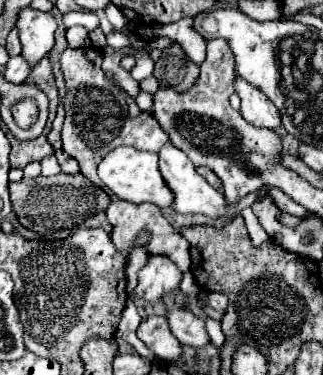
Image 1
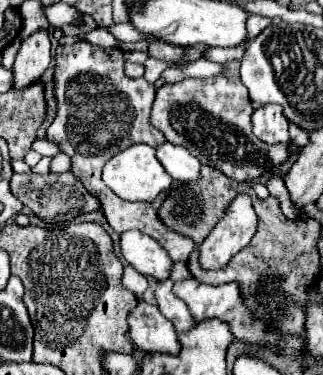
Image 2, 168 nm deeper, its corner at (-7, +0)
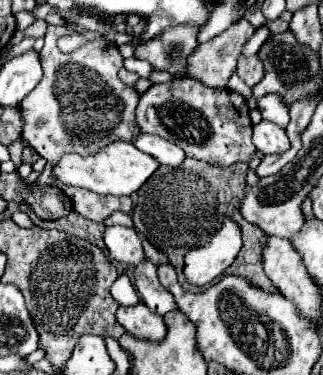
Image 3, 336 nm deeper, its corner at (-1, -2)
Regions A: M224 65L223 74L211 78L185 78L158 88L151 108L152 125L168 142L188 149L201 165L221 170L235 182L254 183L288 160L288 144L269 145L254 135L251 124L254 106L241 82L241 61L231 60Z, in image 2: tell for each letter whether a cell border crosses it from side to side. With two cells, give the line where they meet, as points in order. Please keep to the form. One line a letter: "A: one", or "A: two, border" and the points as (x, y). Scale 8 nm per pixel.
A: one

